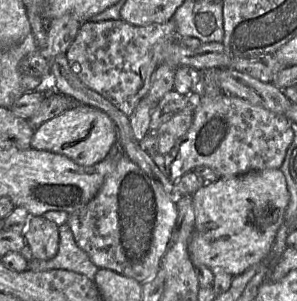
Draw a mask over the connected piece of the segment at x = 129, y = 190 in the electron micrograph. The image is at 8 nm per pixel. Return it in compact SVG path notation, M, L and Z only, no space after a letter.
M119 154L115 169L106 177L96 196L83 208L70 214L68 224L75 241L98 267L144 283L153 278L161 268L178 218L177 197L165 191L162 184L146 174L128 157Z

